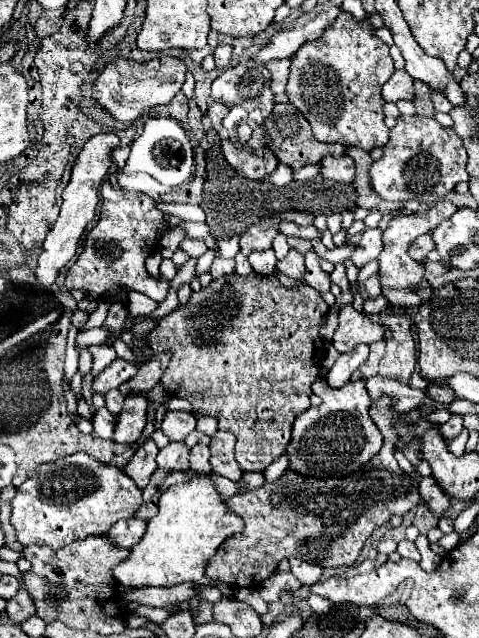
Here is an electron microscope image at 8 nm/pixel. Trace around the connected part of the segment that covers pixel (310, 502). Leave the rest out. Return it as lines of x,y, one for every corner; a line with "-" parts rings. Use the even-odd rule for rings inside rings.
388,439
370,463
342,479
308,477
290,469
278,481
226,501
244,519
246,527
218,547
206,565
206,575
226,585
256,589
284,557
300,557
320,567
352,565
374,529
386,525
392,515
408,513
420,501
418,475
406,475
398,467

